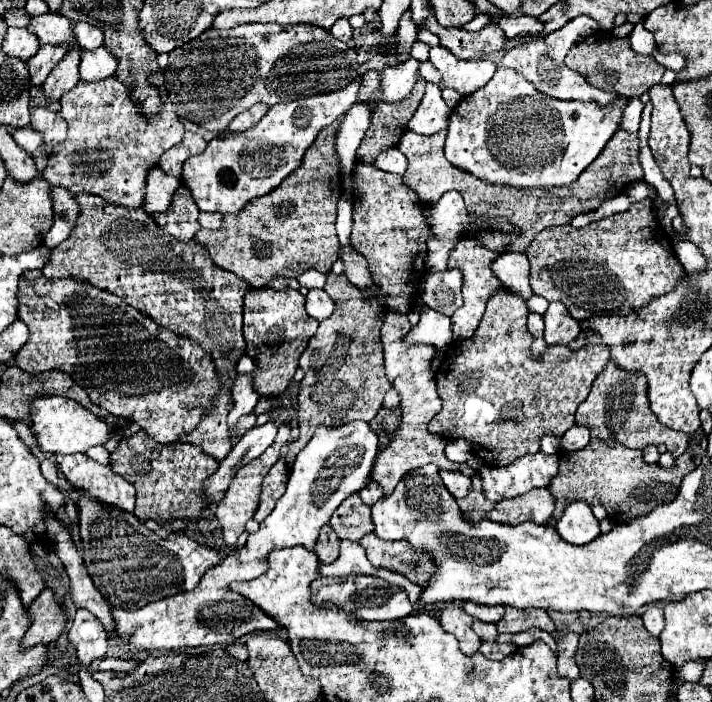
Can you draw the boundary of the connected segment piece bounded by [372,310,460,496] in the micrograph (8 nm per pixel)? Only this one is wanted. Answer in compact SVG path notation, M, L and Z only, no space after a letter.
M388 310L384 324L382 324L382 344L384 344L384 360L386 360L386 376L392 382L392 386L400 392L400 424L394 432L394 438L390 444L378 454L374 470L372 470L372 480L384 490L384 496L396 488L400 478L410 472L412 468L422 468L426 464L436 464L440 470L460 470L460 464L450 462L444 456L444 446L446 440L430 434L426 430L428 422L442 410L442 400L436 392L436 380L434 372L430 370L432 358L434 358L434 348L432 346L406 346L404 336L410 330L410 322L404 314L396 310Z

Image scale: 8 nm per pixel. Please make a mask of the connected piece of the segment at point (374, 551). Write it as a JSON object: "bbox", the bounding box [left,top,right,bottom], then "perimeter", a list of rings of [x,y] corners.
{"bbox":[360,532,436,586],"perimeter":[[[370,532],[360,540],[360,544],[366,548],[368,560],[374,568],[386,568],[390,572],[404,574],[418,586],[428,586],[432,574],[436,574],[432,556],[428,552],[414,550],[414,546],[404,540],[388,542]]]}

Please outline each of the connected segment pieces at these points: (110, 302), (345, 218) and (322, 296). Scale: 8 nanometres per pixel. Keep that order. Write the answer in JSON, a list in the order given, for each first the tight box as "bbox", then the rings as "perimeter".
[{"bbox":[14,270,222,444],"perimeter":[[[28,270],[20,278],[18,302],[18,318],[28,326],[30,338],[14,364],[30,374],[46,370],[70,374],[98,408],[136,422],[156,442],[172,444],[190,434],[222,390],[206,350],[168,332],[106,290],[72,278],[48,280],[42,270]]]},{"bbox":[336,196,352,244],"perimeter":[[[344,196],[338,202],[336,230],[338,230],[338,240],[342,244],[348,244],[352,230],[352,202],[348,202],[348,198],[344,198]]]},{"bbox":[306,290,334,322],"perimeter":[[[310,290],[306,296],[306,310],[312,318],[316,318],[320,322],[320,320],[326,320],[328,316],[332,316],[334,302],[324,290]]]}]

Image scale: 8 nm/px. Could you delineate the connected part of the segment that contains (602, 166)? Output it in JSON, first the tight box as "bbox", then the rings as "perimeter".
{"bbox":[398,130,644,252],"perimeter":[[[442,130],[434,136],[420,136],[414,132],[404,132],[398,142],[398,150],[408,158],[408,168],[402,174],[402,182],[416,190],[424,204],[436,204],[444,192],[456,190],[464,196],[464,202],[472,214],[494,218],[504,216],[510,218],[514,226],[524,230],[522,236],[510,234],[510,248],[514,252],[526,252],[534,234],[548,226],[562,226],[570,224],[576,214],[596,210],[604,200],[622,194],[630,184],[644,180],[644,172],[640,166],[640,140],[638,134],[618,130],[608,146],[600,152],[600,158],[572,182],[572,186],[546,186],[546,188],[532,188],[532,190],[512,190],[510,186],[492,186],[490,182],[480,182],[474,174],[452,166],[444,158],[444,142],[448,130]]]}

